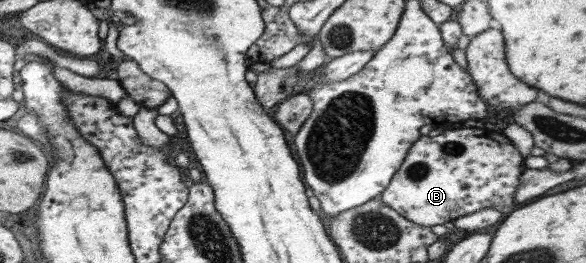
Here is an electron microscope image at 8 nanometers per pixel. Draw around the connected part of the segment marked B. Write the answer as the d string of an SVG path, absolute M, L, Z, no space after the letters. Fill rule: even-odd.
M492 127L444 129L433 137L420 136L406 152L403 162L390 178L388 185L378 195L378 199L396 211L397 215L422 227L442 225L446 221L469 215L483 207L494 207L503 213L514 205L514 194L520 174L525 169L523 157L512 142Z

